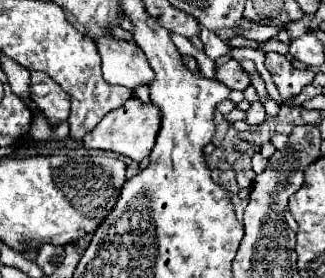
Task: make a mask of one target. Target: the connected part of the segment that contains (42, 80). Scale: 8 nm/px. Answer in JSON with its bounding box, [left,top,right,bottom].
[30,71,70,129]

